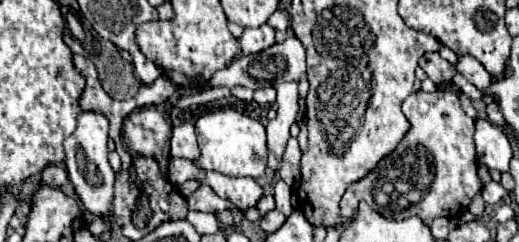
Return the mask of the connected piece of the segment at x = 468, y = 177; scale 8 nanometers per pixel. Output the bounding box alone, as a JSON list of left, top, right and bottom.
[340,90,480,224]

